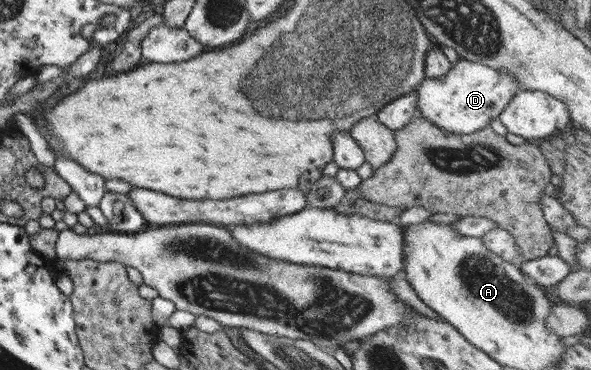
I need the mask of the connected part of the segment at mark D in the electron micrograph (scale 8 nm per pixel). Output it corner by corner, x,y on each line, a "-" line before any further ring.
460,57
445,75
440,78
425,78
418,85
417,115
424,115
428,122
448,132
470,134
498,119
519,90
518,79
509,72

